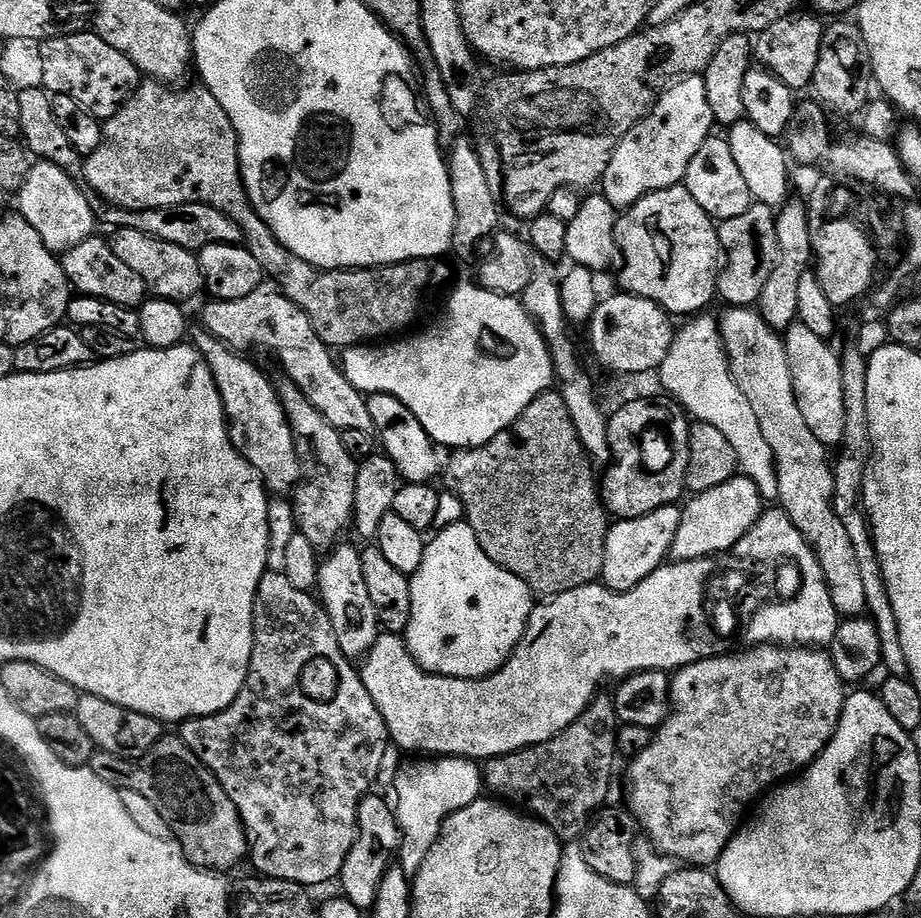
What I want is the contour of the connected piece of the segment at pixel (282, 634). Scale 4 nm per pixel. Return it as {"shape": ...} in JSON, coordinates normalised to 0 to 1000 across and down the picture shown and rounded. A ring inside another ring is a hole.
{"shape":[[[292,621],[288,623],[284,634],[280,638],[278,648],[282,666],[278,675],[278,703],[274,709],[274,728],[269,732],[267,743],[258,756],[256,764],[245,773],[227,780],[213,780],[208,784],[199,785],[194,790],[194,805],[211,817],[211,821],[232,844],[237,852],[250,865],[258,887],[263,891],[265,902],[269,906],[271,920],[271,941],[279,946],[283,955],[292,959],[314,959],[320,963],[340,965],[339,963],[356,963],[366,958],[380,930],[387,920],[389,900],[389,878],[395,873],[396,867],[405,862],[404,853],[413,845],[413,836],[417,832],[417,822],[423,816],[421,792],[402,756],[395,746],[395,737],[389,731],[381,718],[374,714],[367,699],[364,682],[358,678],[355,664],[351,657],[338,644],[319,638],[315,630],[307,622]]]}

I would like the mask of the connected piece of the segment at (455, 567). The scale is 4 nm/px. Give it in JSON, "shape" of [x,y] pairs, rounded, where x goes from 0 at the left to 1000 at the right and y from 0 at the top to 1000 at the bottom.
{"shape":[[[511,571],[486,572],[472,583],[464,589],[458,617],[445,627],[447,672],[441,700],[465,732],[522,741],[556,716],[578,672],[580,646],[570,632],[530,607]]]}

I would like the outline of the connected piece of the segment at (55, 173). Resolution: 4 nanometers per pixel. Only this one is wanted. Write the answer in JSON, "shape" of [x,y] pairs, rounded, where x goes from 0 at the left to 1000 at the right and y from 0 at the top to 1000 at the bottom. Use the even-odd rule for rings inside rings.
{"shape":[[[43,174],[36,178],[28,199],[20,209],[21,232],[46,256],[51,270],[62,277],[72,276],[87,264],[96,261],[104,251],[102,229],[90,207],[77,192],[79,191],[73,184]]]}

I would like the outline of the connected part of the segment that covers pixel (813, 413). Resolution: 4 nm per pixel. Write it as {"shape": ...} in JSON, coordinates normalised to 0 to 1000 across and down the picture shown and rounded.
{"shape":[[[863,351],[856,356],[850,371],[856,380],[864,417],[864,432],[875,462],[879,468],[884,468],[888,481],[896,486],[912,486],[919,473],[919,435],[915,428],[913,389],[902,379],[904,376],[900,371],[884,364],[884,359],[871,351]]]}

